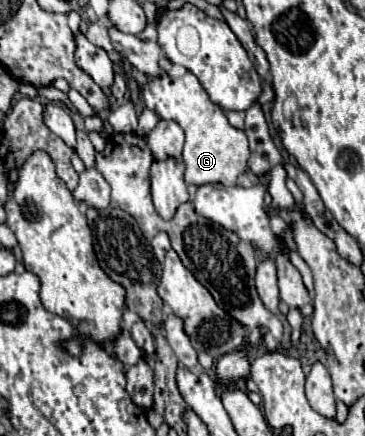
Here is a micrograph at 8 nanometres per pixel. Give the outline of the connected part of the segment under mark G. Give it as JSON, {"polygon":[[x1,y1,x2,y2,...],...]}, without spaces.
{"polygon":[[188,71,180,79,172,79,168,75,152,77,142,89,142,99,146,107,154,111,160,119,176,121,184,129,186,143,182,159,186,165,188,185,234,185,236,177,246,171,246,163,250,157,246,133,228,123,224,111,208,99,204,87,198,83,198,77,194,73]]}

